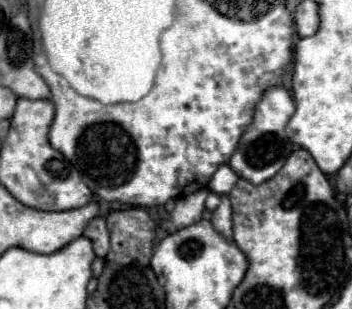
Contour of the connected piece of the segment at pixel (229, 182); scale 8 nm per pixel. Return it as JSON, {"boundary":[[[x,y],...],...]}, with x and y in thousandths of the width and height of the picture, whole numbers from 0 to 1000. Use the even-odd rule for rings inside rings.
{"boundary":[[[634,534],[634,540],[622,540],[622,547],[611,553],[588,605],[594,605],[594,618],[605,618],[605,625],[616,625],[616,631],[645,631],[645,625],[668,605],[673,579],[679,579],[679,573],[668,566],[668,553],[656,553],[651,534]]]}

